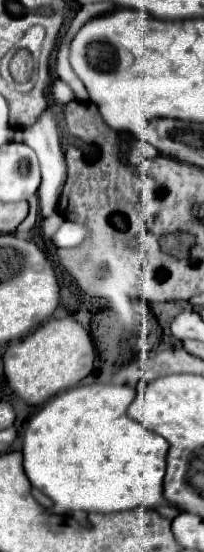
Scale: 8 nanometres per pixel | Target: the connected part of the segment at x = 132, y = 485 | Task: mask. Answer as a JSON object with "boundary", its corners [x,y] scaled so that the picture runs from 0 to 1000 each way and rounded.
{"boundary":[[[681,690],[667,703],[623,697],[407,697],[260,719],[191,748],[132,763],[113,788],[113,846],[162,882],[260,904],[270,929],[436,926],[436,929],[583,929],[672,918],[770,922],[799,904],[799,864],[819,832],[819,799],[789,788],[730,784],[681,763],[642,759],[623,741],[652,719],[691,716]]]}

